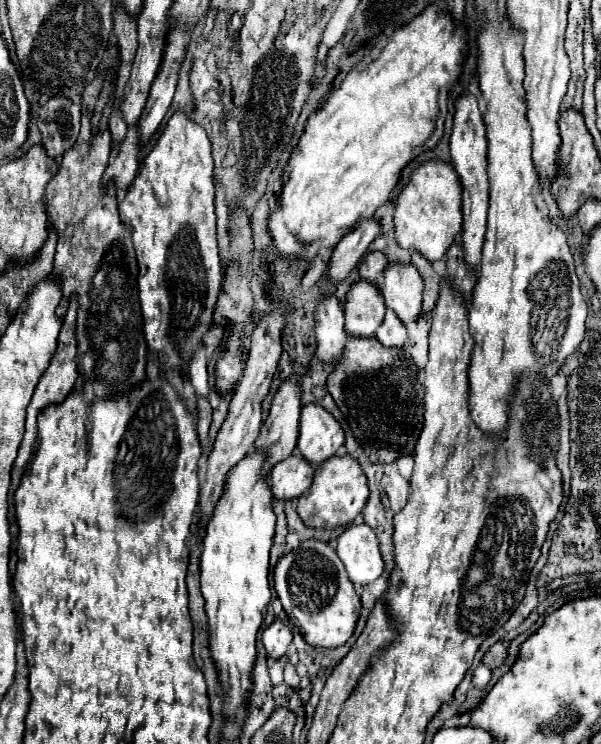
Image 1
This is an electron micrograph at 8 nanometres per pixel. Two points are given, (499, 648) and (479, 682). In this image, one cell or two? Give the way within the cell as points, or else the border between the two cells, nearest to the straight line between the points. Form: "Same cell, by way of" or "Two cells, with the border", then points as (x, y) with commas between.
Two cells, with the border (482, 662), (486, 664), (486, 666), (488, 666), (488, 668), (491, 669), (491, 671)

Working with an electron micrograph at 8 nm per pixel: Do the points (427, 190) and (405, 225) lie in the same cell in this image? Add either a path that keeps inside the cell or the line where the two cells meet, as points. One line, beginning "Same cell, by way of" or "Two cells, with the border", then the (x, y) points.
Same cell, by way of (420, 204)

